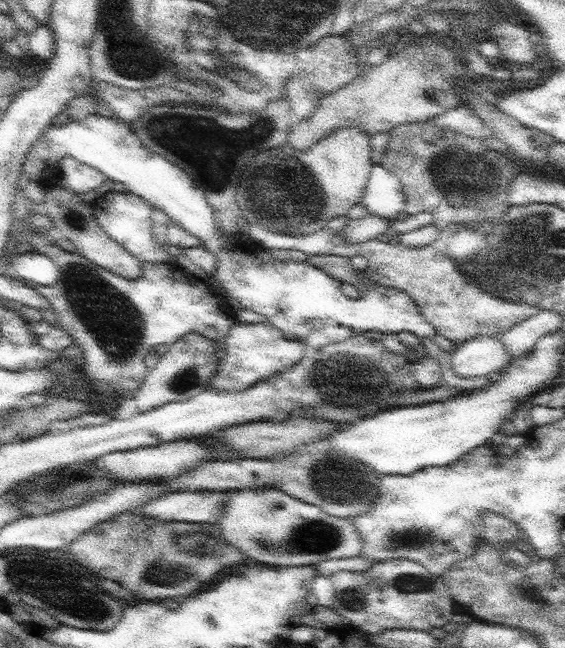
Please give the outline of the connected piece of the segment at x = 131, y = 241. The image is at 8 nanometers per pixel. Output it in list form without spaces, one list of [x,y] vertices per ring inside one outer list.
[[[110,190],[108,194],[104,194],[102,198],[98,198],[98,202],[94,200],[91,203],[93,213],[100,226],[114,238],[116,242],[122,244],[126,250],[136,256],[138,260],[150,261],[154,264],[160,262],[170,262],[171,256],[156,243],[153,234],[153,206],[137,194],[132,192],[114,192]]]

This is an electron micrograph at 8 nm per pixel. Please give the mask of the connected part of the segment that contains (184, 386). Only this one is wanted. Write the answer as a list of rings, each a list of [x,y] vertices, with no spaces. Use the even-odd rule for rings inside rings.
[[[189,332],[170,345],[168,352],[159,357],[155,367],[149,369],[142,387],[135,394],[135,402],[138,402],[139,412],[150,412],[166,402],[180,402],[188,400],[207,390],[218,372],[216,357],[216,344],[212,339],[206,338],[197,332]]]

